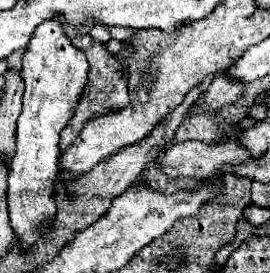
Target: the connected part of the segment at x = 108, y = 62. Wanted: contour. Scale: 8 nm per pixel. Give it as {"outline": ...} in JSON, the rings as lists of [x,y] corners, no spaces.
{"outline":[[[75,35],[73,37],[73,45],[81,51],[85,51],[87,55],[87,61],[89,61],[89,79],[87,79],[87,85],[81,93],[81,99],[77,103],[77,109],[75,109],[75,115],[71,117],[67,129],[63,131],[61,135],[61,151],[65,151],[67,145],[71,145],[75,141],[75,137],[79,135],[83,123],[89,119],[89,117],[95,117],[95,115],[101,115],[105,111],[111,111],[111,109],[119,109],[119,107],[125,107],[129,103],[129,93],[127,93],[127,79],[123,77],[125,75],[125,65],[121,65],[121,59],[113,53],[107,51],[107,43],[101,43],[101,41],[95,41],[91,35]]]}

